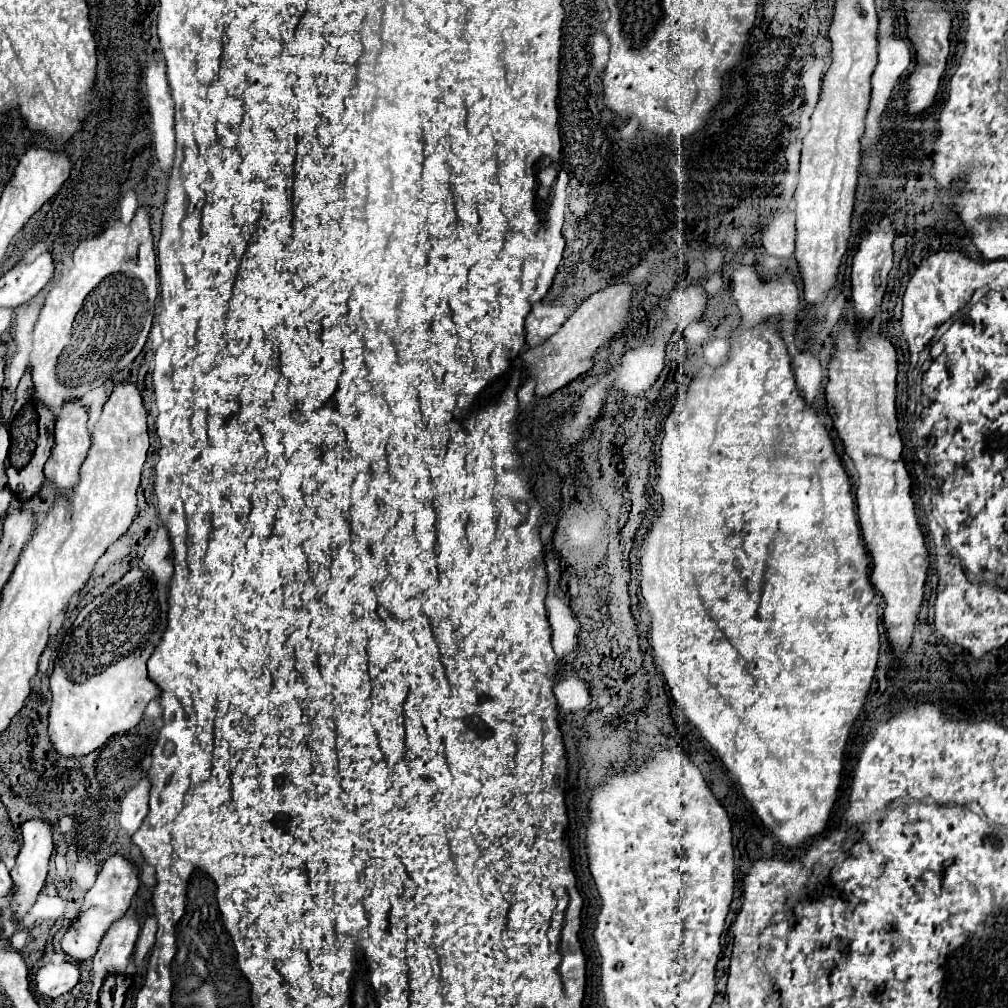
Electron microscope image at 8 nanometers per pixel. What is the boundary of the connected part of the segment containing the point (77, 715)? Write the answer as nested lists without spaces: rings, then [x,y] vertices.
[[[132,568],[122,580],[112,584],[106,592],[96,596],[88,606],[80,610],[74,624],[66,632],[54,672],[50,676],[52,706],[48,714],[48,734],[54,750],[60,756],[86,756],[100,748],[110,736],[134,728],[146,704],[160,696],[158,686],[148,678],[146,660],[154,652],[160,636],[166,628],[166,586],[154,584],[148,574],[138,568]]]

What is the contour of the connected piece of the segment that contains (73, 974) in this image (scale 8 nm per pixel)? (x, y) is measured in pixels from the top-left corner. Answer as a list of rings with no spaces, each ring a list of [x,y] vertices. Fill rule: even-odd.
[[[66,962],[66,964],[46,964],[36,974],[36,988],[42,996],[58,998],[66,992],[70,992],[80,978],[78,964]]]

